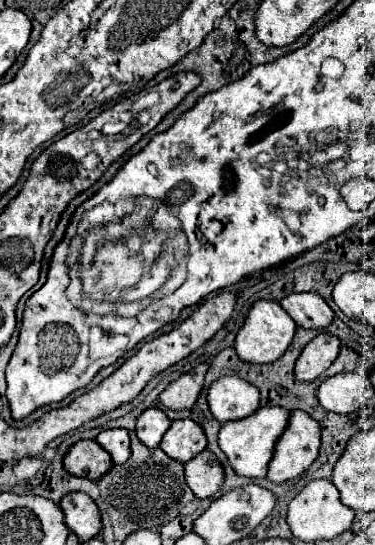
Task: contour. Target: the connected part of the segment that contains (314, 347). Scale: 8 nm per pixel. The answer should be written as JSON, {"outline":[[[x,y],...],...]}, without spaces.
{"outline":[[[321,332],[315,336],[301,352],[301,356],[295,362],[295,376],[299,380],[311,382],[317,376],[321,376],[337,358],[341,348],[341,340],[329,332]]]}

